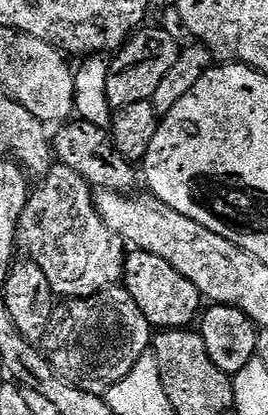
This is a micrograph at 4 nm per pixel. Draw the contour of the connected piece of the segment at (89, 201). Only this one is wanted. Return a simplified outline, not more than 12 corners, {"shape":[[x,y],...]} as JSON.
{"shape":[[53,164],[20,216],[60,299],[124,275],[124,241],[93,186]]}

